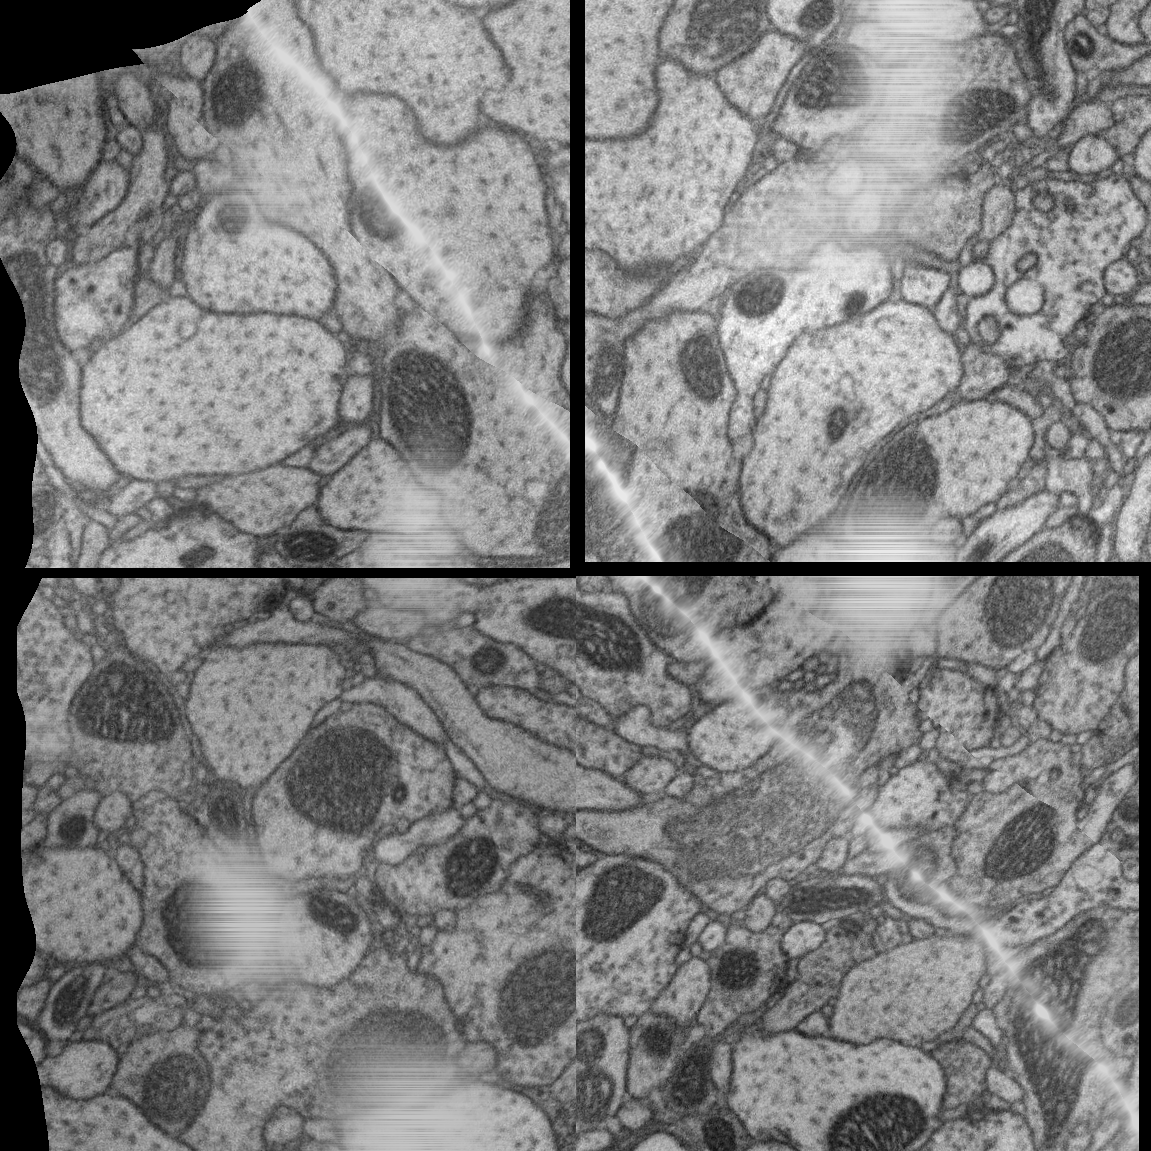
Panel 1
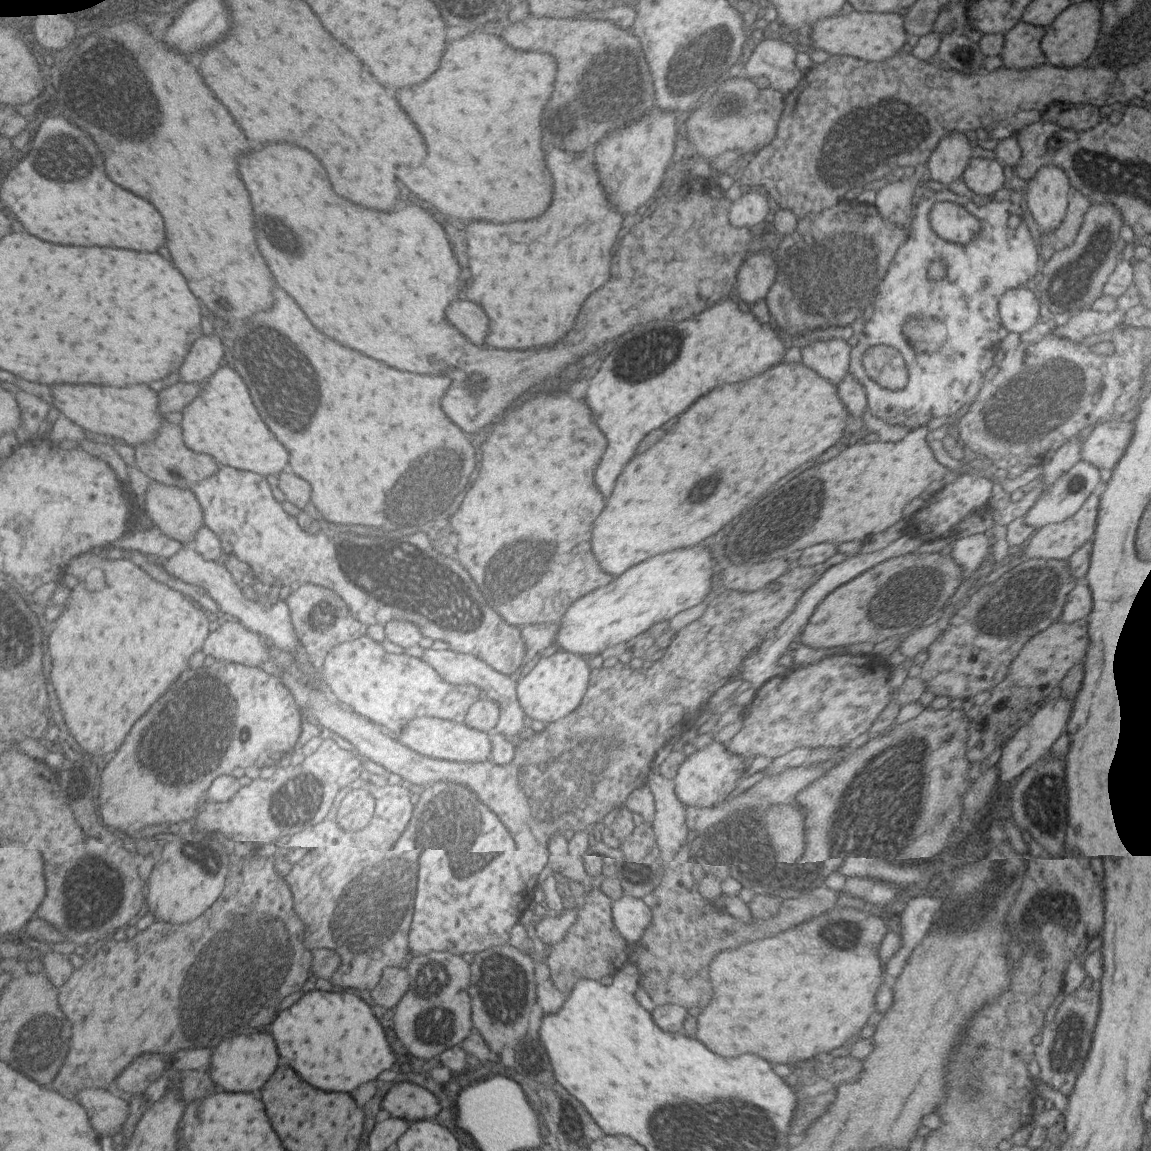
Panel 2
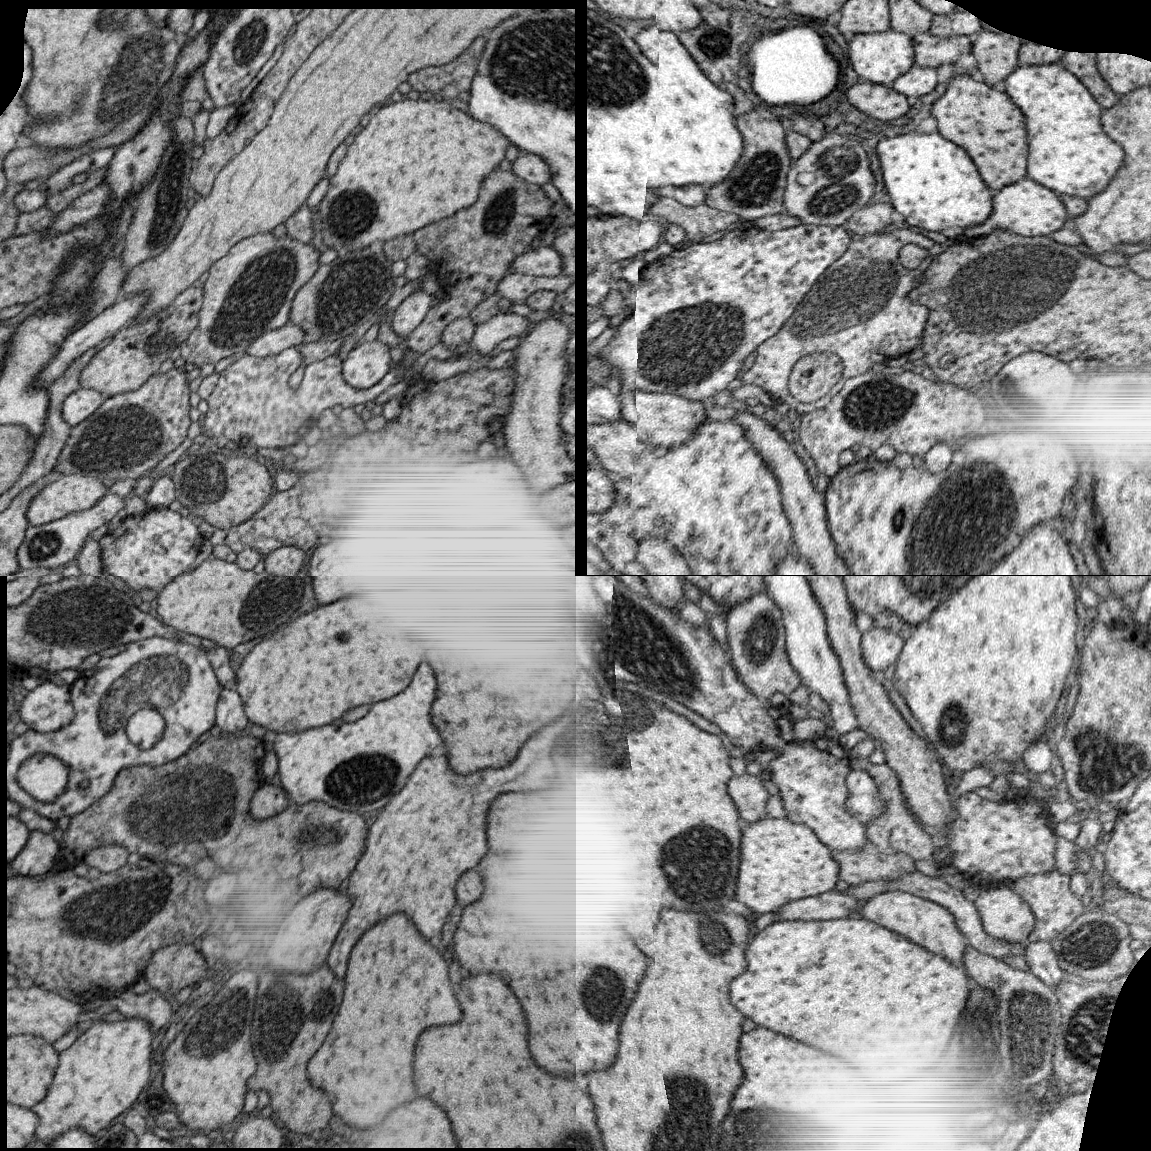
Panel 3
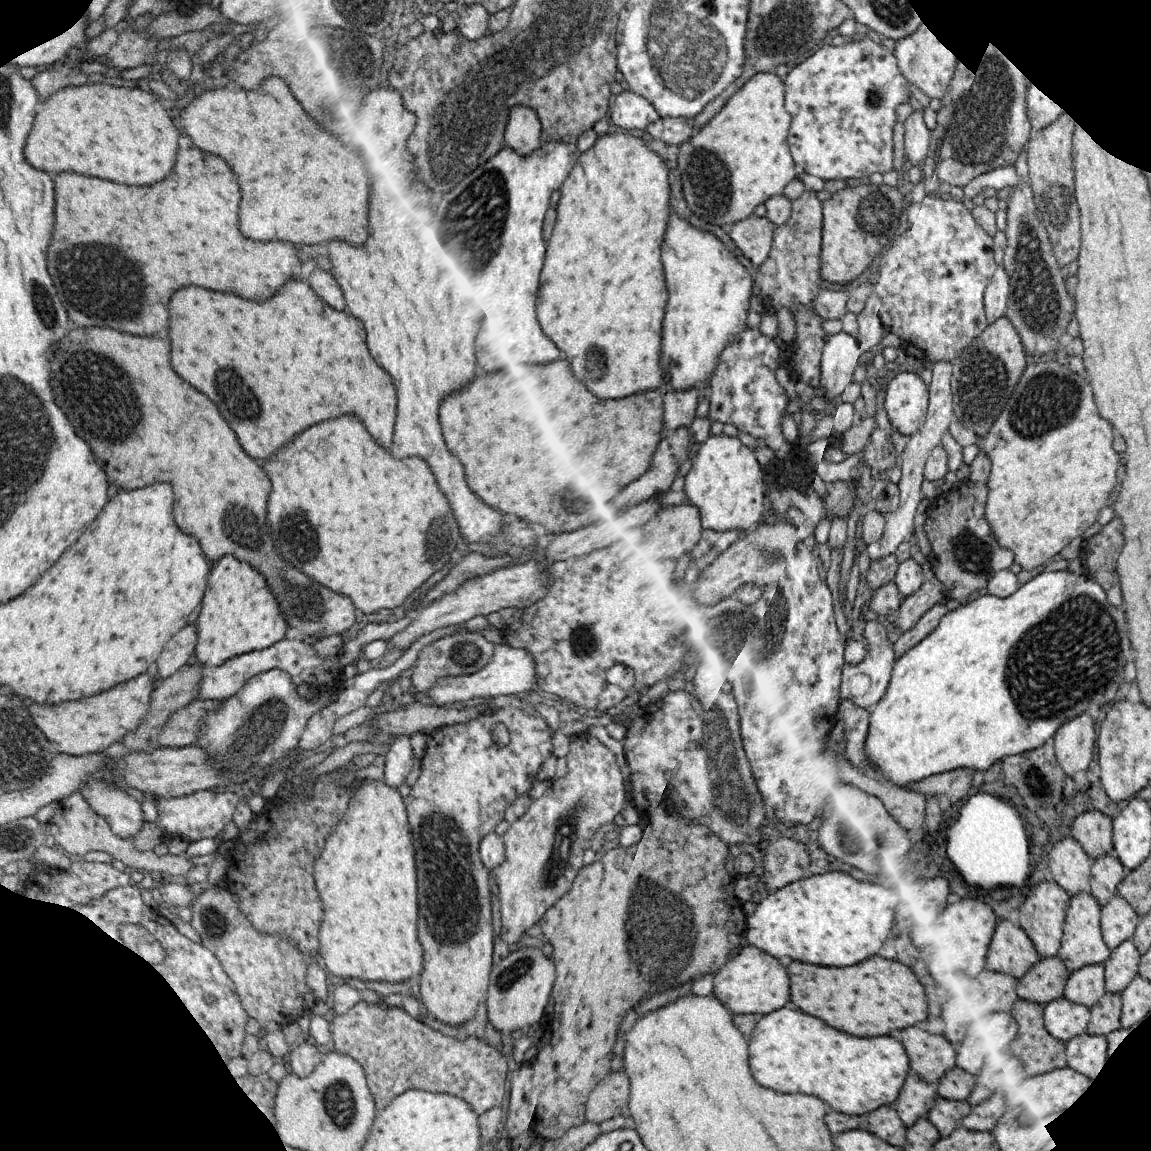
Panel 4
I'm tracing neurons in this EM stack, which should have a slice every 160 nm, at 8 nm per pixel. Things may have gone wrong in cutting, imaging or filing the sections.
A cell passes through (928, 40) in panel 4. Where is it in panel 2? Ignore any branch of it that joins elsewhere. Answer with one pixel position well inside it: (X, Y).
(1058, 541)

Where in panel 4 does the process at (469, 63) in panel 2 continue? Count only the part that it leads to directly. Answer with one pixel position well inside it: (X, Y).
(297, 182)

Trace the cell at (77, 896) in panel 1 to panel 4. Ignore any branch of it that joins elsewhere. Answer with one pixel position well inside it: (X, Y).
(424, 1143)

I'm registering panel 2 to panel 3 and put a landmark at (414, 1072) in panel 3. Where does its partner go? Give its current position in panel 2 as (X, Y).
(430, 121)

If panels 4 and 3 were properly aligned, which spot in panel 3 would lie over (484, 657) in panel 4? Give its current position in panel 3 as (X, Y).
(760, 601)

